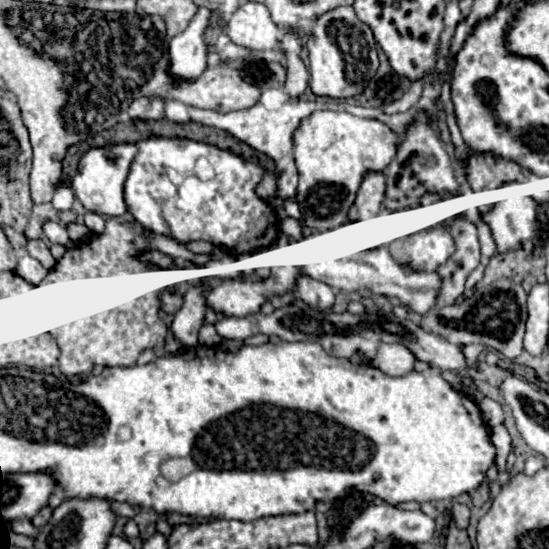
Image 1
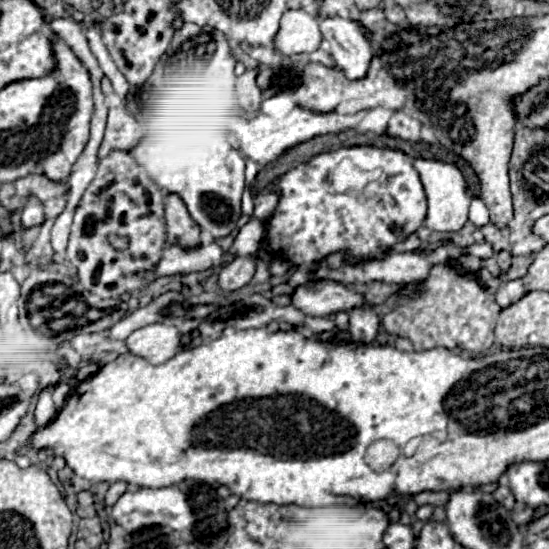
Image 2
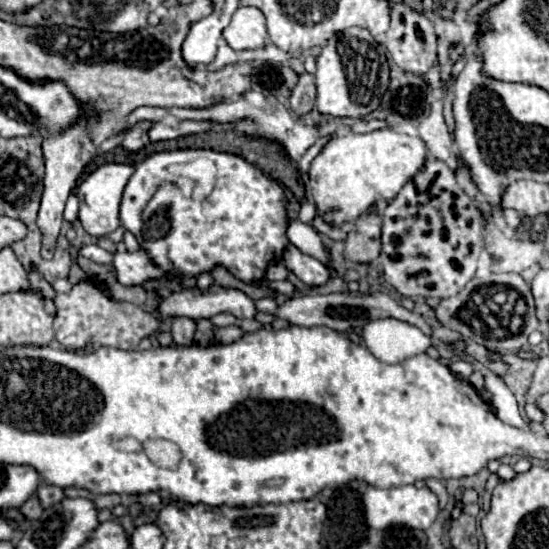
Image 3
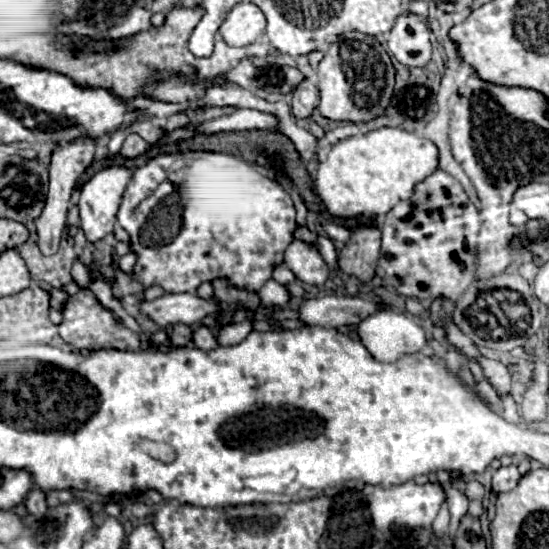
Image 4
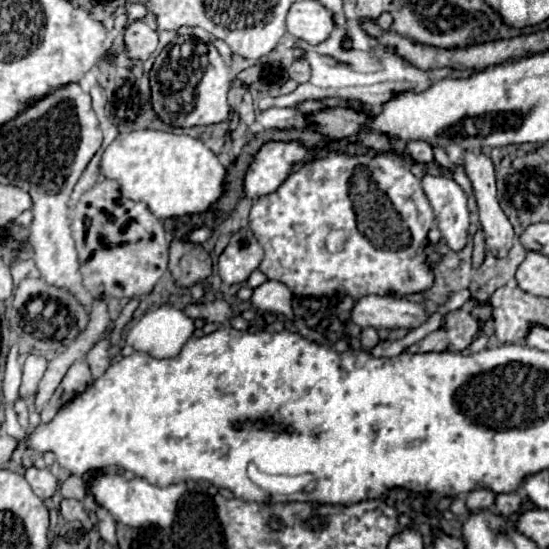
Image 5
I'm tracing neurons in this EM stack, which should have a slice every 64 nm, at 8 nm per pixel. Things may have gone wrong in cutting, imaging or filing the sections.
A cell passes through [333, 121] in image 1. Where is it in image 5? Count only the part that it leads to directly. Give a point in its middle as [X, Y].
[176, 176]

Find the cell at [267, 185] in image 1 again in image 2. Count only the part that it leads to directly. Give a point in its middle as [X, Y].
[263, 205]

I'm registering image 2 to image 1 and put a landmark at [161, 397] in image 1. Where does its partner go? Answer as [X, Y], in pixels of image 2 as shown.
[390, 386]

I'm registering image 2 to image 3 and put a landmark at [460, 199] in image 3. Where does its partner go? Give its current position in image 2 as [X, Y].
[88, 199]

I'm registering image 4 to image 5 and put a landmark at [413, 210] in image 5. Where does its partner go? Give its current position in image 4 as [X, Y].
[135, 210]

